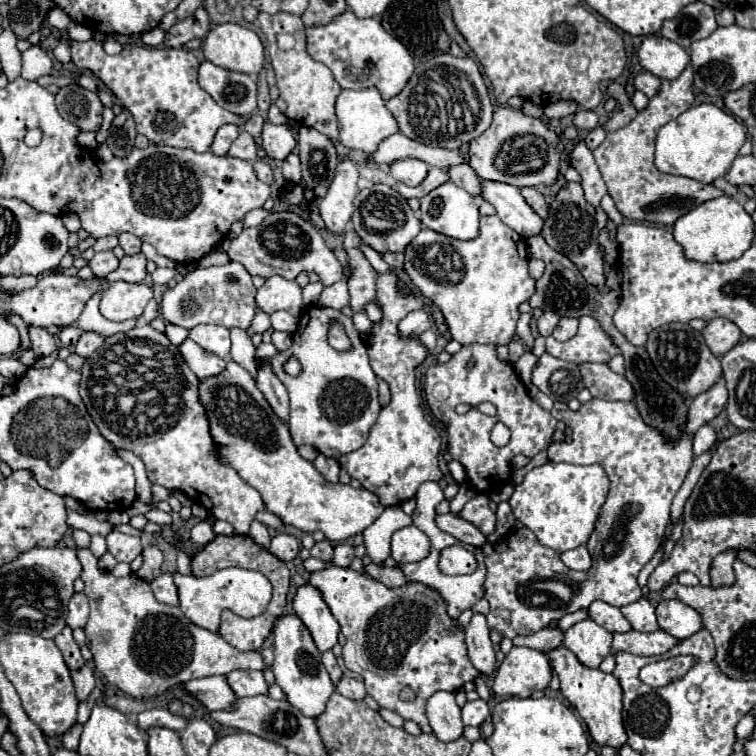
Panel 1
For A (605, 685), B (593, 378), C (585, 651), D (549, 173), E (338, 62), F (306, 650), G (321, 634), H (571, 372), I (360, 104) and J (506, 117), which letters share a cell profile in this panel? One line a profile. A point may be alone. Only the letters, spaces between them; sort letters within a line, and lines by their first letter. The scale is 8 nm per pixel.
A
B
C
D J
E
F
G
H
I

